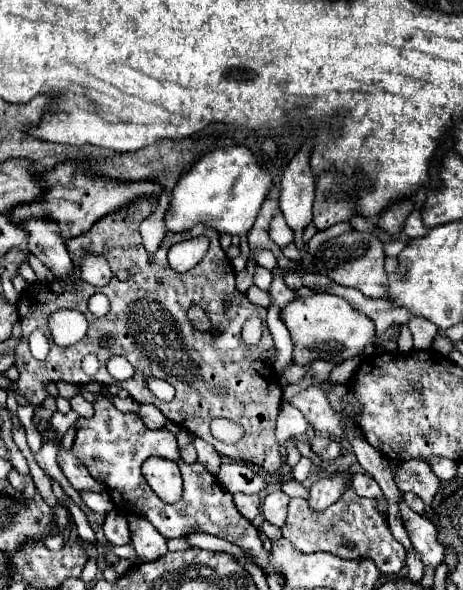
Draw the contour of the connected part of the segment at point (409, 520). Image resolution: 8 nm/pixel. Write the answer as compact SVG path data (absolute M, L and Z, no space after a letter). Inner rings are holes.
M402 494L398 498L398 506L400 506L400 514L402 514L404 526L408 530L408 536L412 540L416 552L420 554L424 568L436 568L438 564L442 564L444 548L436 540L436 526L430 520L426 520L424 516L412 512L406 506Z

